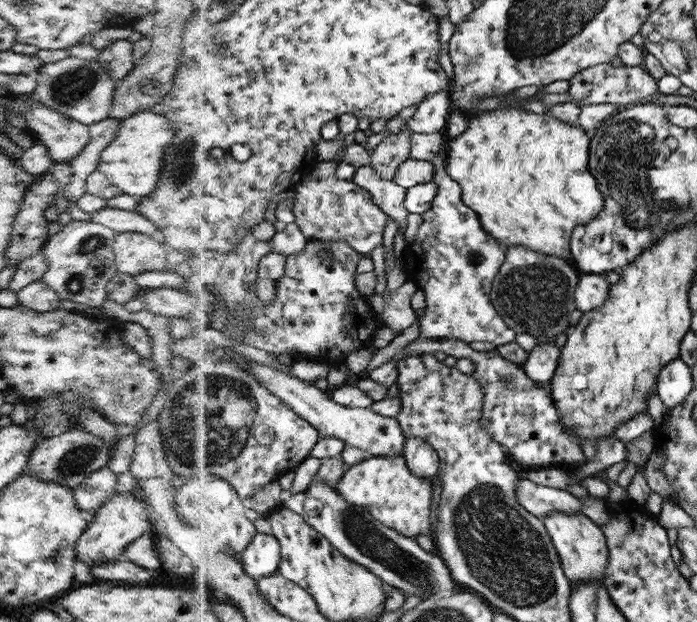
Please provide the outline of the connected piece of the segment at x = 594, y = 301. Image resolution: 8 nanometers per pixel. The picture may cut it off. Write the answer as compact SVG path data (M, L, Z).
M581 273L575 294L578 313L583 314L602 305L608 299L609 290L610 284L604 275Z

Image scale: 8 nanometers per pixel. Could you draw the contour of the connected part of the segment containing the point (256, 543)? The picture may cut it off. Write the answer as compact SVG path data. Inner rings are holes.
M258 533L241 560L248 575L258 580L275 575L282 564L283 544L274 533Z

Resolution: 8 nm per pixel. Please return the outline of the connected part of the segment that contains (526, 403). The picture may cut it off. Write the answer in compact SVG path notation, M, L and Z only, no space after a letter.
M420 336L414 343L405 346L402 353L416 356L440 351L454 355L457 360L468 358L474 362L475 370L471 376L479 382L486 397L483 401L481 424L496 441L508 448L514 461L532 468L543 468L552 463L586 463L586 455L582 444L578 443L578 435L574 433L574 429L563 424L550 387L538 385L520 365L499 356L498 352L476 352L463 341L425 340L424 336Z

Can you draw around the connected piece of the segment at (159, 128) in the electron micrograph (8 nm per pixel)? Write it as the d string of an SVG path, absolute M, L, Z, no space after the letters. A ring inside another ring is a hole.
M150 110L135 112L121 121L116 138L100 154L97 170L104 172L108 180L120 188L122 193L136 198L149 195L160 179L160 164L164 164L164 151L174 139L174 135L174 126L163 114Z

